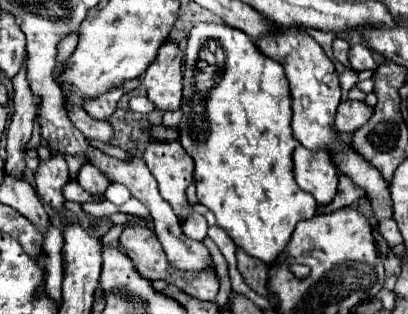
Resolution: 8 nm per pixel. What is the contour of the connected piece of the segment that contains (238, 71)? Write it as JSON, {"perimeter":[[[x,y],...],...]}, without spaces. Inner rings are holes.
{"perimeter":[[[213,21],[197,23],[191,29],[185,57],[187,57],[185,81],[183,81],[185,97],[181,103],[183,117],[177,129],[179,129],[179,143],[195,161],[193,181],[197,183],[199,203],[215,213],[217,225],[223,227],[233,237],[237,247],[241,247],[251,257],[257,257],[265,263],[273,263],[289,243],[295,225],[299,221],[311,219],[317,207],[315,197],[311,197],[299,185],[295,185],[295,179],[293,179],[291,155],[299,143],[291,135],[293,109],[291,109],[291,93],[289,93],[285,71],[277,61],[265,57],[249,35],[225,23],[213,23]],[[209,41],[215,41],[225,51],[225,65],[223,65],[221,79],[207,93],[205,101],[197,107],[191,103],[195,65],[199,61],[199,49],[205,47]]]}

